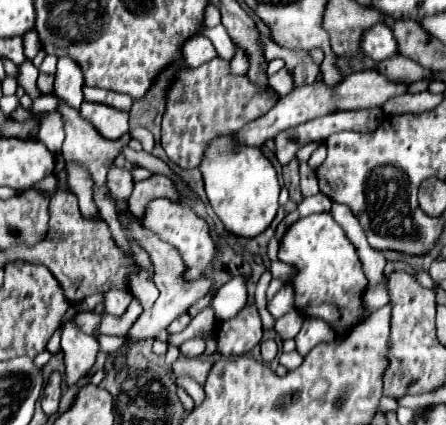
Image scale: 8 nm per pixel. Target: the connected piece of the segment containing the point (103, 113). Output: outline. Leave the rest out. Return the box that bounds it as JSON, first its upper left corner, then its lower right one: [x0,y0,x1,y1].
[80,101,128,139]

